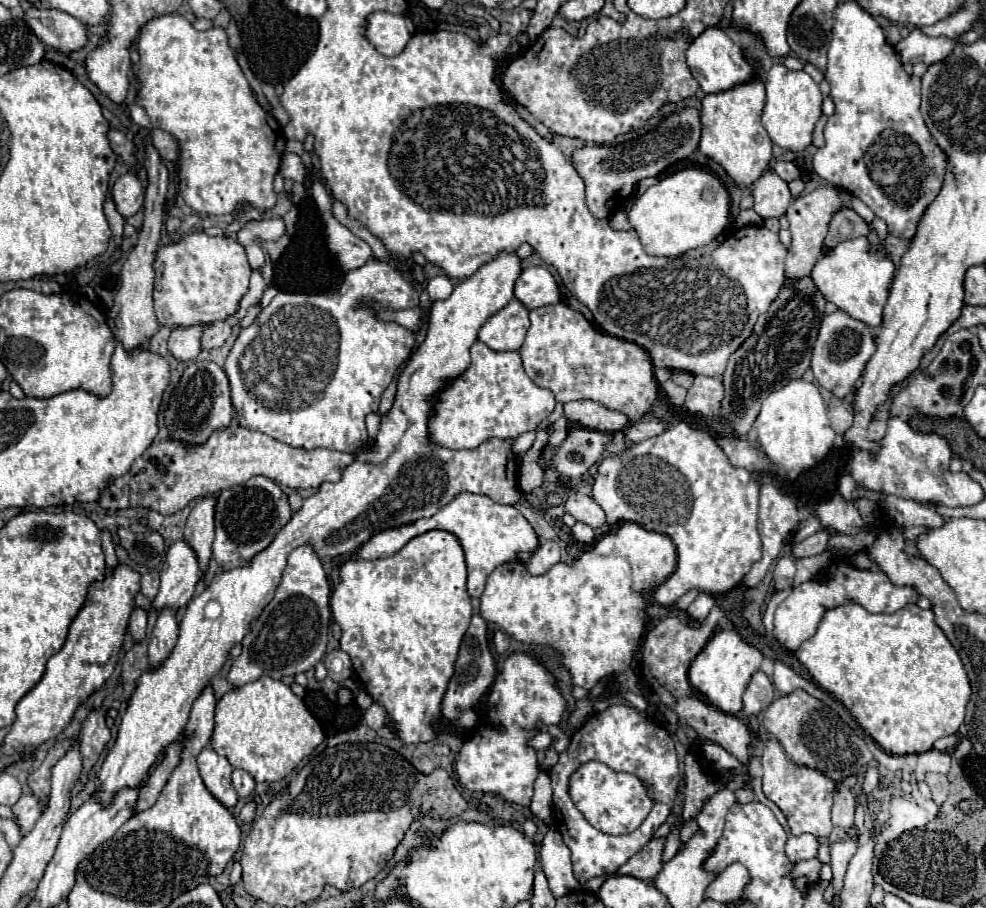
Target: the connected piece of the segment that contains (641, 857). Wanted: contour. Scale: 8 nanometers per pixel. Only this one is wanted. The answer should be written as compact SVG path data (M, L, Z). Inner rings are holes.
M666 838L650 840L638 854L634 854L624 866L620 866L618 874L630 874L640 880L652 880L662 870L662 854L664 854Z

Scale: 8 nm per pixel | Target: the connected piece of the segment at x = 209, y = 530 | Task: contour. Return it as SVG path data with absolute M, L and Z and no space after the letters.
M204 496L190 512L186 522L184 540L190 542L198 560L202 562L202 570L208 568L208 560L212 556L212 542L214 542L214 508L216 496Z

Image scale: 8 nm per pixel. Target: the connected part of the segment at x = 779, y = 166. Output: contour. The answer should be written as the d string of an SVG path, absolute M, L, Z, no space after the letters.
M778 160L778 162L774 164L774 172L776 172L782 180L786 180L786 182L790 182L790 180L794 180L794 178L800 176L800 170L798 170L792 162L784 162L784 160Z

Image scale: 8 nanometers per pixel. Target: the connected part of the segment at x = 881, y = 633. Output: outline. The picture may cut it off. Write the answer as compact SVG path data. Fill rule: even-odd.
M858 604L828 610L818 632L796 650L796 656L808 668L812 680L842 700L858 724L890 754L928 752L938 738L956 734L964 722L970 682L956 648L934 624L932 610L922 610L916 604L908 604L894 614L870 614Z

